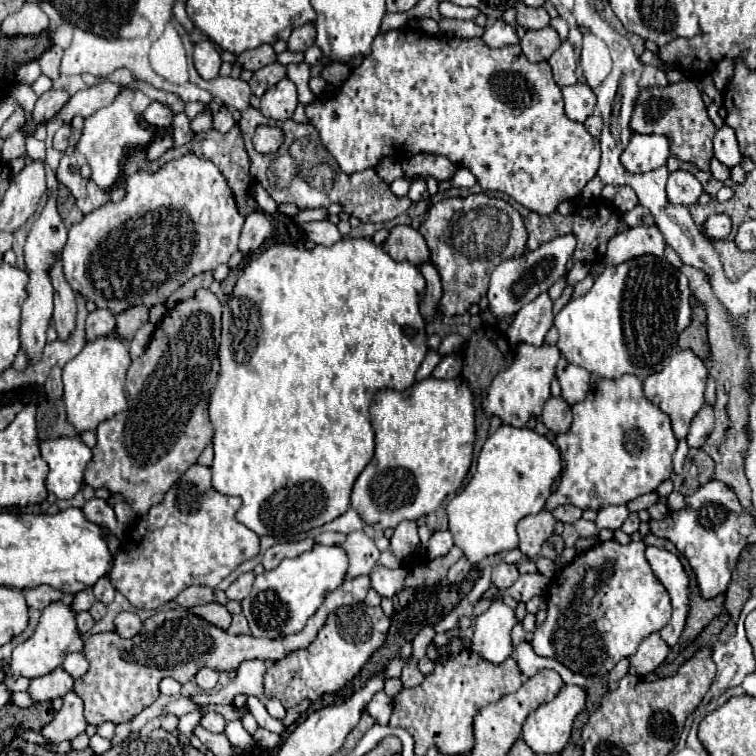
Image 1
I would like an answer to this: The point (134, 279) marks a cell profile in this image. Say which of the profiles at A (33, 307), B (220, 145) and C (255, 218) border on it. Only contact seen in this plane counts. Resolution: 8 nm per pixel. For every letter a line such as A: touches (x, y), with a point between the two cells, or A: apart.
A: touches (65, 243)
B: touches (220, 171)
C: touches (239, 232)

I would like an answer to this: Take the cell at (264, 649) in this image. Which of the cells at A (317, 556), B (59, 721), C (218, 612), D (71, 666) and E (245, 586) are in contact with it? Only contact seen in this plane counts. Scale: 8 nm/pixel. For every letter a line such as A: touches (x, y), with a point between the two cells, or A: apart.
A: touches (305, 623)
B: touches (82, 705)
C: touches (205, 620)
D: touches (87, 662)
E: apart

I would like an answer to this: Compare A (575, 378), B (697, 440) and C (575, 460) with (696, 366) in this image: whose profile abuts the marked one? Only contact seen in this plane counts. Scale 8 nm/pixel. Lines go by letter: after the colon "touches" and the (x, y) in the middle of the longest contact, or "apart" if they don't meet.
A: apart
B: touches (692, 418)
C: touches (660, 409)

